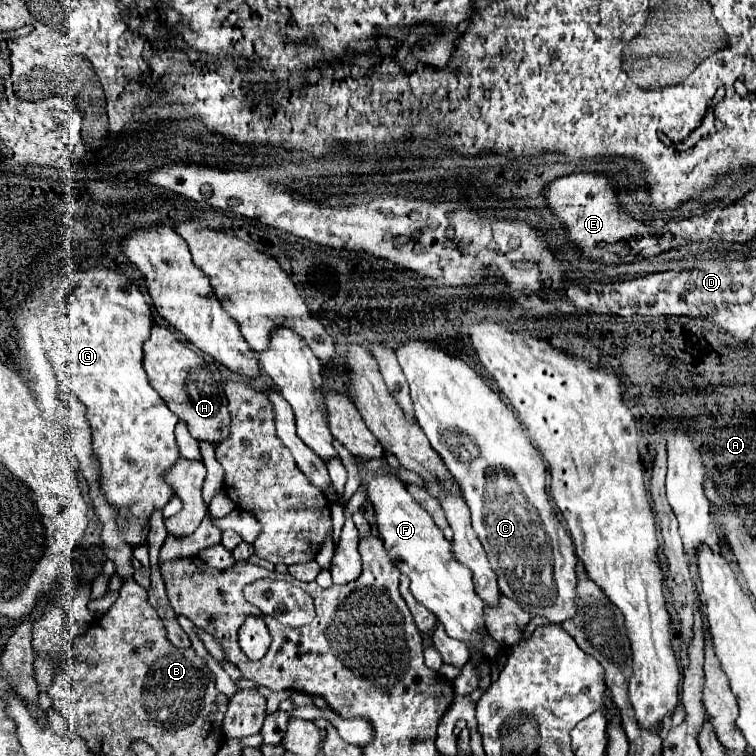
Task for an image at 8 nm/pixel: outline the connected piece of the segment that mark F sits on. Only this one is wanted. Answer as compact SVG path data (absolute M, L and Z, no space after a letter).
M355 457L355 463L359 467L365 495L375 509L379 537L385 543L389 559L401 573L409 577L411 593L419 603L437 615L449 637L455 637L459 641L475 641L481 649L483 635L479 633L479 629L485 627L485 621L481 619L485 603L475 593L471 571L453 559L449 541L445 539L443 531L433 523L433 519L409 495L405 485L395 475L379 475L373 469L365 469L367 459L361 457Z

